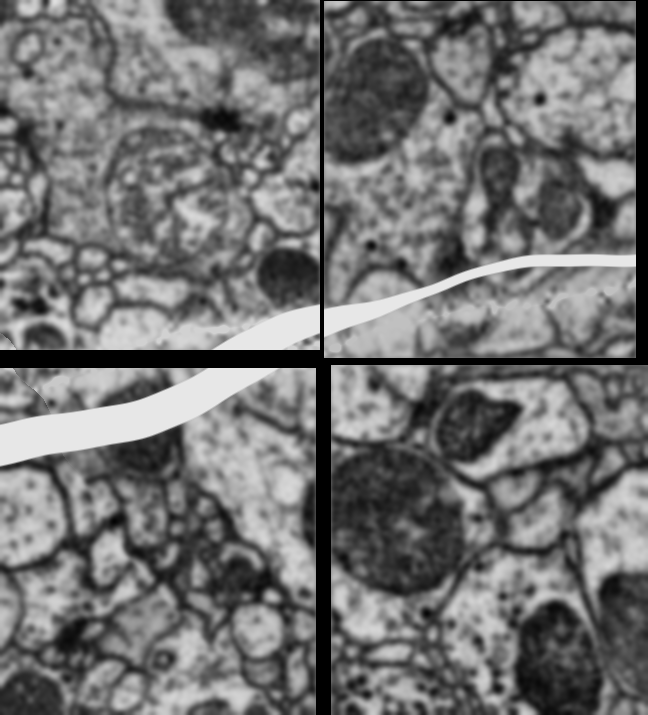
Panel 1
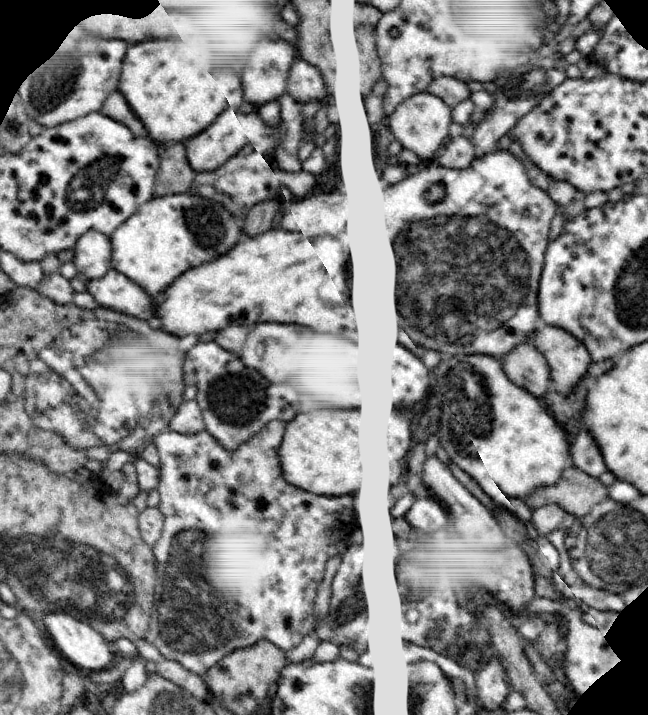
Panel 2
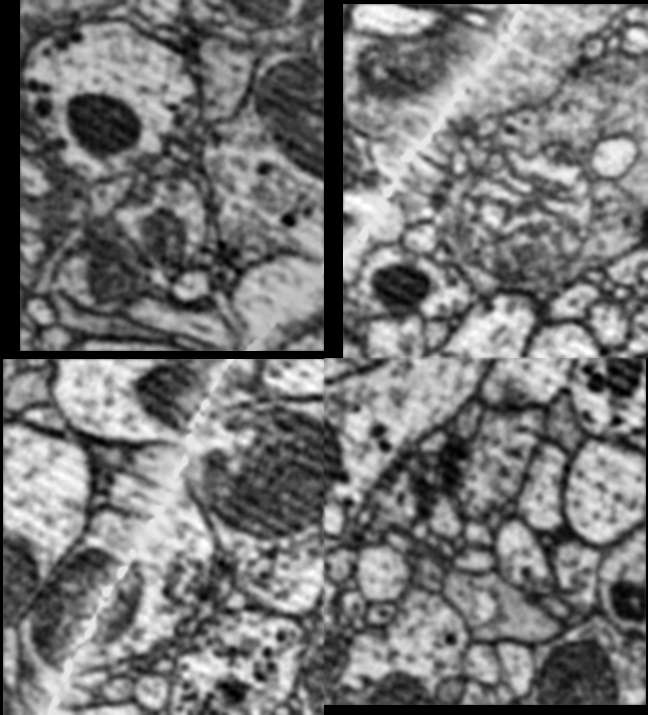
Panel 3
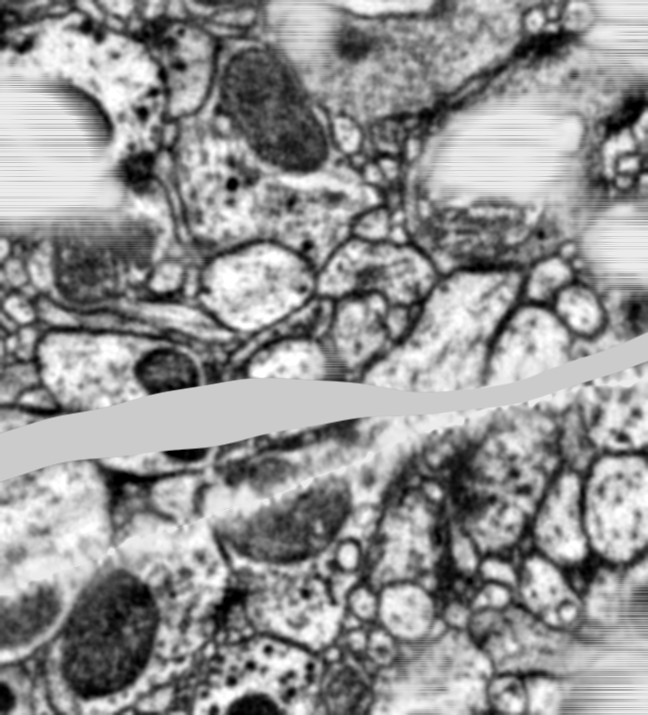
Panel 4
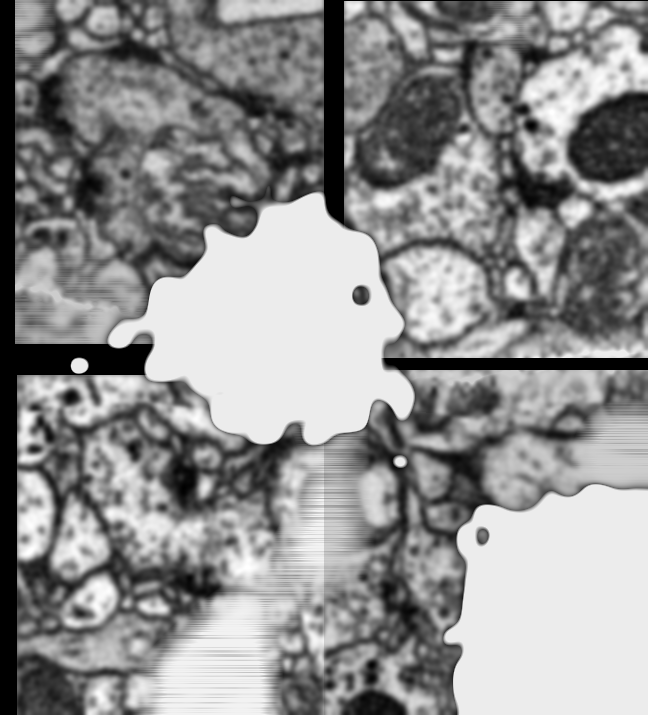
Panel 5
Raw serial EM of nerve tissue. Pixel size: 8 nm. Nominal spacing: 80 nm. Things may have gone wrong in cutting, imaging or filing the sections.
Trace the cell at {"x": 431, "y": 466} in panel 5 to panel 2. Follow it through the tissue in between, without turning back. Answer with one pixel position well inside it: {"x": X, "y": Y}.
{"x": 525, "y": 367}

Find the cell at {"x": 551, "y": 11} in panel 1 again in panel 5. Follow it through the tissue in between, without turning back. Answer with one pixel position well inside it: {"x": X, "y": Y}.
{"x": 564, "y": 7}

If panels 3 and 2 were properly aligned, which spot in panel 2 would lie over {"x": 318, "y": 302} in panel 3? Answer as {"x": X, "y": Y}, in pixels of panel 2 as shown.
{"x": 318, "y": 418}

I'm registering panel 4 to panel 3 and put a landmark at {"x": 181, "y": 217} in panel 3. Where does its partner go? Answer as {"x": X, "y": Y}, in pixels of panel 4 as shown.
{"x": 149, "y": 213}

